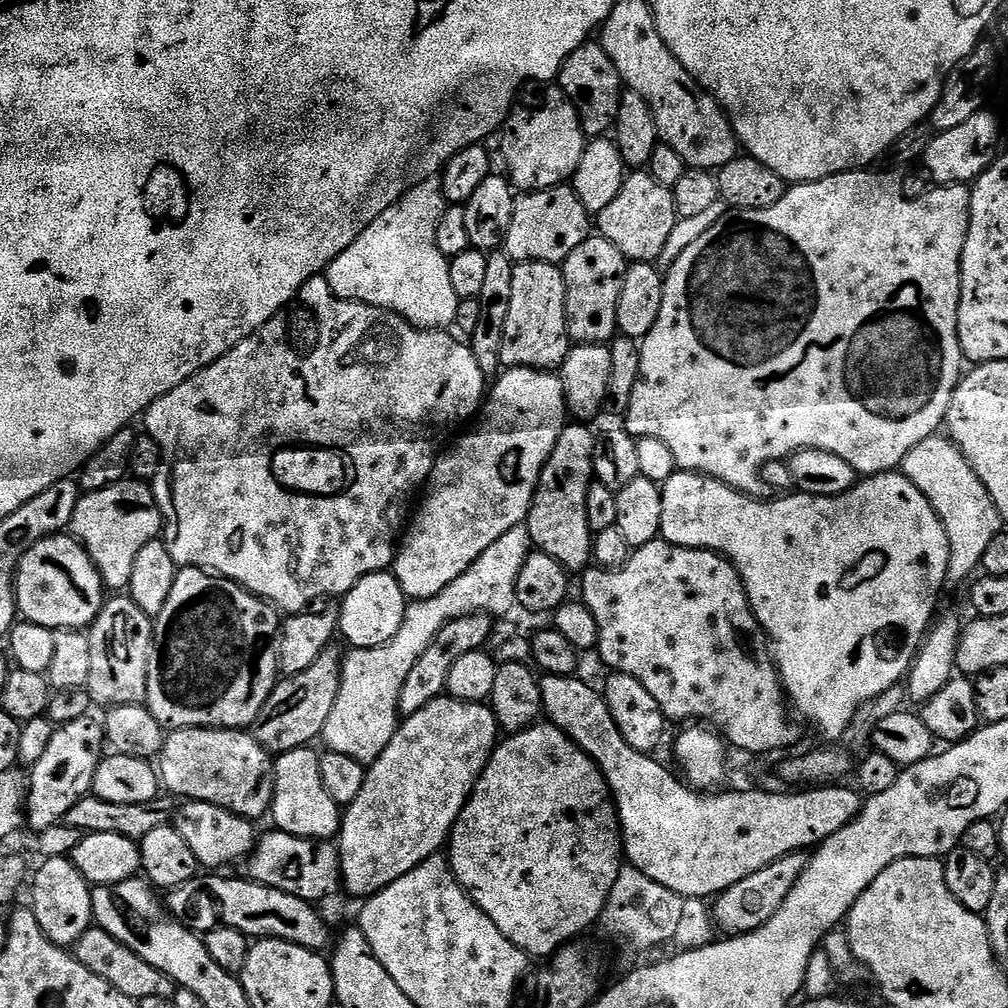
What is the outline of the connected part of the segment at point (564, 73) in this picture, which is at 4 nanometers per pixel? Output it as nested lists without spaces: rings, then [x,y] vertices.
[[[589,42],[578,46],[578,50],[566,58],[560,67],[558,87],[575,103],[585,137],[604,138],[615,129],[622,81],[614,62],[610,62],[610,54],[606,54],[600,43]]]

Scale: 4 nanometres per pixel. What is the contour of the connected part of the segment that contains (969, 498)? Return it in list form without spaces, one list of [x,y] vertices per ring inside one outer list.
[[[940,434],[926,438],[926,442],[918,442],[918,446],[906,454],[902,474],[922,490],[946,530],[950,546],[947,583],[967,585],[977,575],[982,554],[986,554],[991,540],[1002,530],[1000,512],[986,486],[982,486],[978,474],[974,474],[958,446]]]

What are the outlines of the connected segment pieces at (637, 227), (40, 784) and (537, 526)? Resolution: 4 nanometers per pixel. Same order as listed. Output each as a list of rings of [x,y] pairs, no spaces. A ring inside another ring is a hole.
[[[636,170],[631,173],[632,177],[625,182],[620,188],[620,193],[612,196],[610,206],[606,206],[606,210],[598,213],[600,220],[599,235],[604,236],[610,242],[614,242],[614,246],[618,246],[618,250],[629,261],[632,262],[656,262],[659,261],[662,254],[662,246],[666,246],[666,242],[670,239],[670,230],[674,230],[678,219],[676,214],[676,203],[672,197],[671,188],[662,186],[647,170]]]
[[[89,714],[59,725],[54,738],[50,738],[50,746],[46,746],[46,754],[31,765],[32,781],[26,784],[26,824],[33,833],[39,834],[52,825],[59,825],[70,806],[91,793],[94,774],[106,752],[104,725],[94,717]]]
[[[565,423],[562,434],[546,462],[532,499],[532,509],[528,512],[526,527],[533,545],[539,551],[550,554],[558,563],[568,569],[569,573],[580,574],[593,563],[592,541],[594,534],[590,530],[590,522],[586,522],[586,490],[594,483],[592,471],[592,455],[596,449],[597,433],[592,433],[587,423]]]

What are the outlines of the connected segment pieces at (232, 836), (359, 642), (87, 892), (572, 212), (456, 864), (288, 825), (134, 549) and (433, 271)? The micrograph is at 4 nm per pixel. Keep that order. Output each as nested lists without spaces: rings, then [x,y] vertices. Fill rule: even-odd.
[[[189,800],[181,803],[179,812],[174,816],[174,827],[178,834],[190,846],[190,851],[194,854],[197,865],[206,867],[208,870],[224,870],[227,864],[236,864],[252,855],[253,848],[258,843],[258,832],[256,836],[257,825],[244,816],[238,816],[226,810],[214,806],[210,802],[201,800]]]
[[[375,572],[360,579],[357,586],[343,597],[340,605],[341,637],[344,636],[352,648],[377,648],[388,644],[398,634],[405,620],[408,599],[395,573]]]
[[[68,856],[50,857],[43,861],[40,869],[35,869],[30,880],[30,892],[32,888],[32,901],[30,907],[38,918],[38,926],[59,948],[71,949],[86,934],[86,930],[93,927],[92,919],[92,889],[93,885],[74,866],[74,862]]]
[[[572,186],[523,193],[512,211],[510,230],[502,245],[503,251],[513,262],[525,264],[533,260],[563,265],[566,257],[578,250],[578,246],[582,246],[582,242],[590,235],[590,214],[586,206],[582,206],[580,197],[581,193],[575,192]]]
[[[537,722],[524,732],[509,735],[507,739],[505,744],[503,741],[493,751],[487,766],[480,773],[480,779],[477,780],[476,787],[473,788],[466,806],[460,811],[456,825],[452,828],[452,835],[448,838],[446,855],[448,863],[452,866],[452,872],[456,875],[457,882],[464,888],[464,892],[488,915],[490,922],[494,922],[494,926],[498,926],[498,930],[502,930],[504,937],[510,942],[514,942],[514,946],[518,946],[522,951],[528,953],[529,957],[548,958],[559,952],[561,948],[571,945],[575,941],[572,940],[575,936],[582,935],[591,924],[595,925],[604,913],[608,895],[622,867],[620,822],[604,776],[600,773],[596,763],[565,732],[561,732],[559,728],[554,728],[547,722]]]
[[[312,746],[295,748],[289,752],[281,752],[275,757],[276,781],[274,782],[270,820],[276,823],[273,825],[279,831],[294,834],[303,840],[332,840],[340,834],[342,808],[334,802],[334,798],[330,798],[330,794],[326,794],[326,786],[322,786],[321,753],[315,752],[314,749],[315,747]]]
[[[125,478],[114,486],[106,486],[106,490],[84,492],[78,506],[74,506],[70,532],[90,554],[94,566],[100,571],[100,577],[104,580],[105,589],[124,590],[130,582],[130,574],[134,574],[134,558],[138,558],[138,550],[142,550],[142,546],[146,546],[161,535],[160,507],[156,505],[156,496],[145,481]]]
[[[433,178],[410,189],[390,210],[378,214],[366,230],[334,262],[330,262],[326,279],[330,290],[343,300],[356,300],[360,304],[369,304],[383,308],[386,312],[396,312],[404,320],[410,321],[416,328],[425,330],[448,330],[455,325],[458,306],[461,300],[454,294],[450,282],[449,257],[438,250],[438,222],[446,207],[444,191],[439,179]]]

